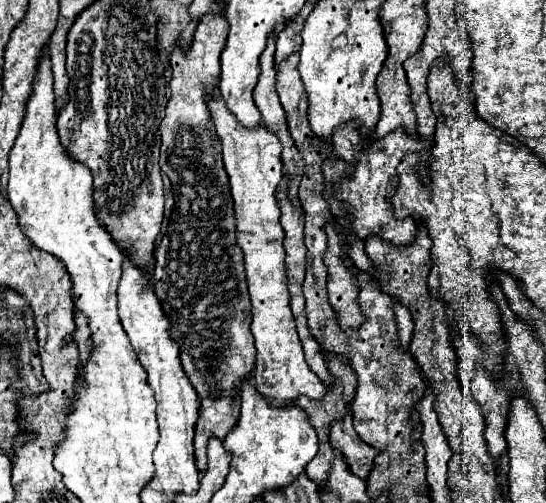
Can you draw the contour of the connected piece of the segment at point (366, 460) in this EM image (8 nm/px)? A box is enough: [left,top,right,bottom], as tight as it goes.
[329,413,378,481]

